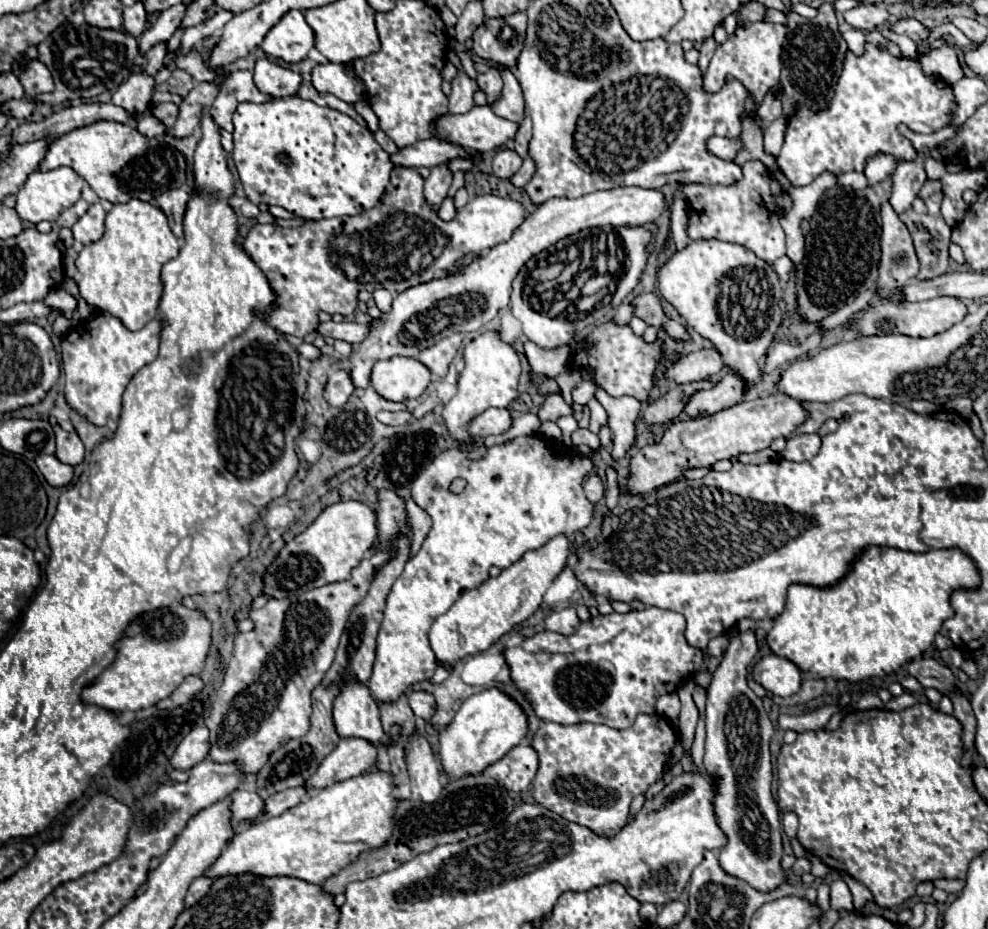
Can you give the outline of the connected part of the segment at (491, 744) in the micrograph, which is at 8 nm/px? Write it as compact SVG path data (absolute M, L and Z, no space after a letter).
M484 689L466 699L452 723L440 731L438 755L442 771L452 779L480 775L492 763L500 761L510 749L514 749L526 737L526 731L528 721L522 709L498 689Z

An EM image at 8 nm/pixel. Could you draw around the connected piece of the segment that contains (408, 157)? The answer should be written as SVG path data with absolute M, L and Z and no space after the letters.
M424 139L424 141L416 141L410 147L400 149L396 155L390 157L394 165L402 165L402 167L436 167L436 163L446 163L452 159L470 159L474 161L474 165L478 165L482 161L482 153L480 151L468 151L456 143L448 143L442 139Z

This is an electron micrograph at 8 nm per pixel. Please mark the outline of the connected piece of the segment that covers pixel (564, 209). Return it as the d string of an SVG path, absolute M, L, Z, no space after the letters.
M616 187L616 189L610 189L610 191L596 191L596 193L590 193L590 195L580 197L580 199L548 199L546 203L542 203L538 207L538 211L534 211L532 215L526 217L526 221L514 231L510 241L488 249L482 255L482 259L472 261L460 275L440 277L440 279L434 279L430 283L416 285L416 287L412 287L404 293L398 293L394 297L392 311L384 313L380 319L374 319L372 327L370 327L370 335L362 343L352 345L352 369L350 369L350 373L352 373L354 385L360 389L366 389L370 386L370 369L374 367L374 363L378 359L390 359L394 355L416 357L422 349L438 343L440 339L444 339L452 333L478 331L482 325L492 321L498 315L500 309L508 307L510 293L512 293L512 281L516 279L518 271L526 265L526 261L532 259L534 255L538 255L540 251L548 249L550 245L558 243L560 239L570 237L570 235L574 235L582 229L588 229L588 227L604 227L604 225L638 227L638 225L644 225L644 223L652 223L662 211L664 211L664 195L656 189L640 189L640 187Z

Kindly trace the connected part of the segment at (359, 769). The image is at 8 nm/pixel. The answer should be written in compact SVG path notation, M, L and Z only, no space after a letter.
M342 739L338 747L324 757L316 773L304 783L308 791L330 787L336 781L358 777L366 773L376 761L378 747L370 745L364 739Z

